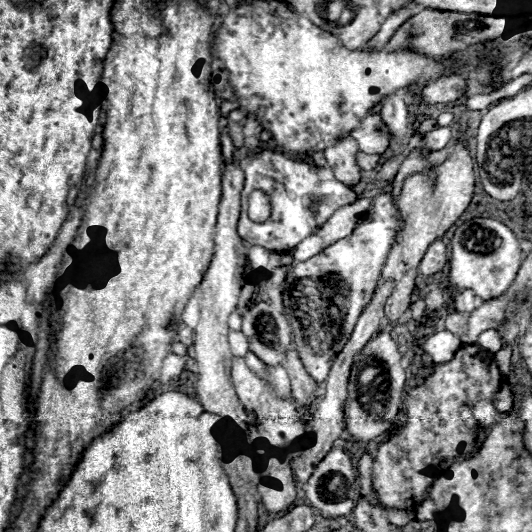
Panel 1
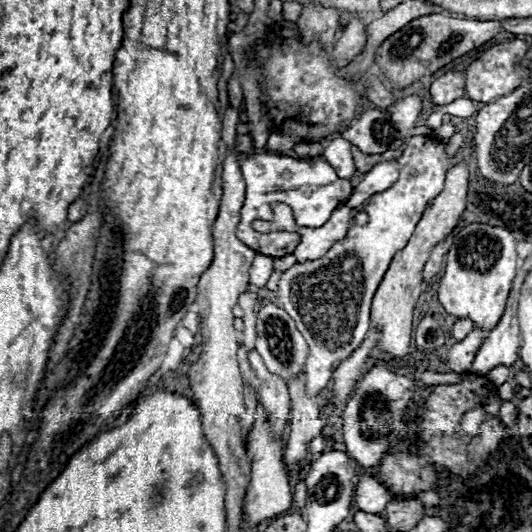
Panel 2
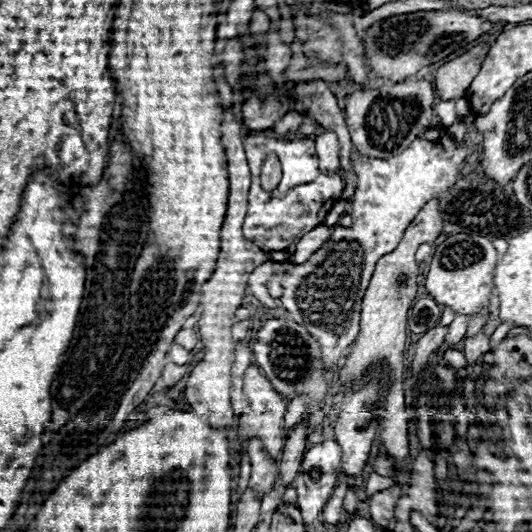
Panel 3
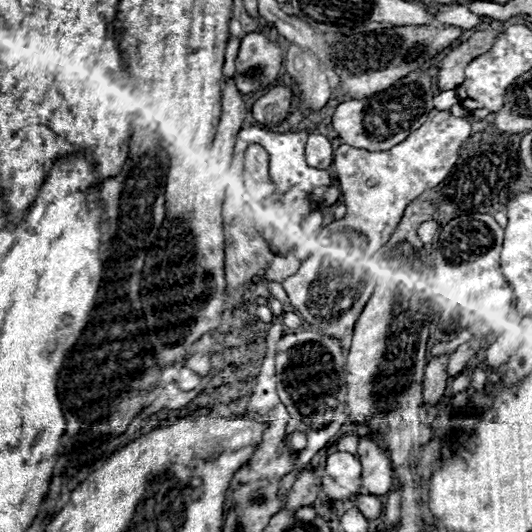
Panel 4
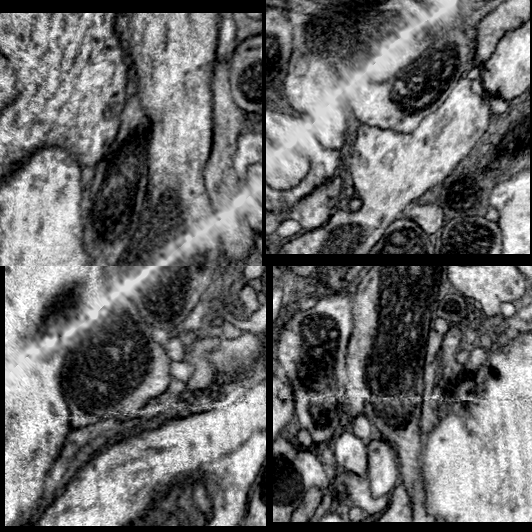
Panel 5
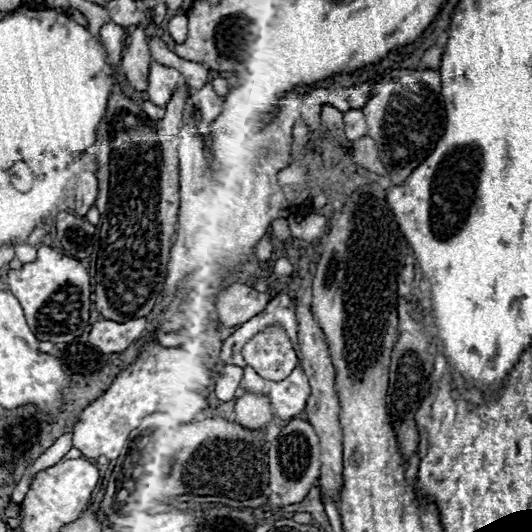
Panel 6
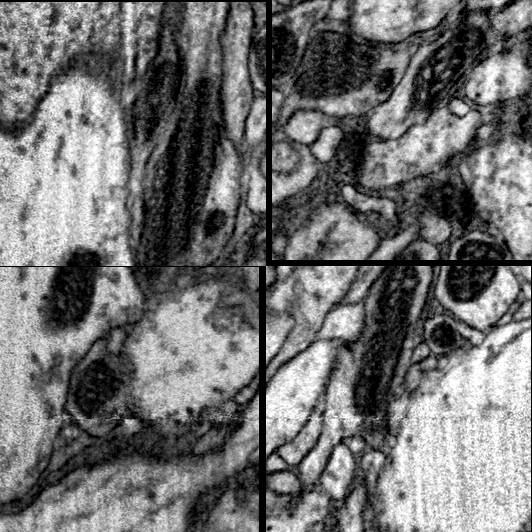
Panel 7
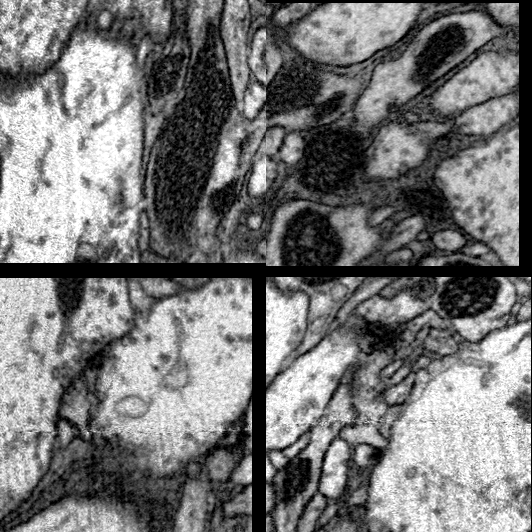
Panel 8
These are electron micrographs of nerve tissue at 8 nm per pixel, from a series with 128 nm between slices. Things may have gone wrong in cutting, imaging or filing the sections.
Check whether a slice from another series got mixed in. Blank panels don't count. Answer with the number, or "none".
none

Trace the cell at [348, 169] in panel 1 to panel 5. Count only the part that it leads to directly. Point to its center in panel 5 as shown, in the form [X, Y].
[333, 133]

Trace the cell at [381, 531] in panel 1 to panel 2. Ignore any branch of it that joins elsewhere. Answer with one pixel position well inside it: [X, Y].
[371, 524]

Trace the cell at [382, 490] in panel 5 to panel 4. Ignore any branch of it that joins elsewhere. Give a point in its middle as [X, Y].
[378, 479]

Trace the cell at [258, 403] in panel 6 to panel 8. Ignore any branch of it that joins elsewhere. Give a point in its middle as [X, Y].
[270, 143]

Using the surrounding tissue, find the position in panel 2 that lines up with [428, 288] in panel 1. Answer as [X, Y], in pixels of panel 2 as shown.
[428, 299]

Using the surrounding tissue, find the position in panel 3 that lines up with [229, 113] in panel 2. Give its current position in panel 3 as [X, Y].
[221, 99]

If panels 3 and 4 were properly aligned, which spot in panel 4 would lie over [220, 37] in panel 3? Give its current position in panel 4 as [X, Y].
[229, 43]

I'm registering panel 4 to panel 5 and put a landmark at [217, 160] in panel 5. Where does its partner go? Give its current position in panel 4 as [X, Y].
[219, 144]

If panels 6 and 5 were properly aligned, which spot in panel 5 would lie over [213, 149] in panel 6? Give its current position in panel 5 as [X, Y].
[312, 375]

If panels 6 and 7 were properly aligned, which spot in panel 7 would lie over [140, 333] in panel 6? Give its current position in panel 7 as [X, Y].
[403, 220]

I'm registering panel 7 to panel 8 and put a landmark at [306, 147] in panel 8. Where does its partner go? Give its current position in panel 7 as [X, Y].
[336, 139]

